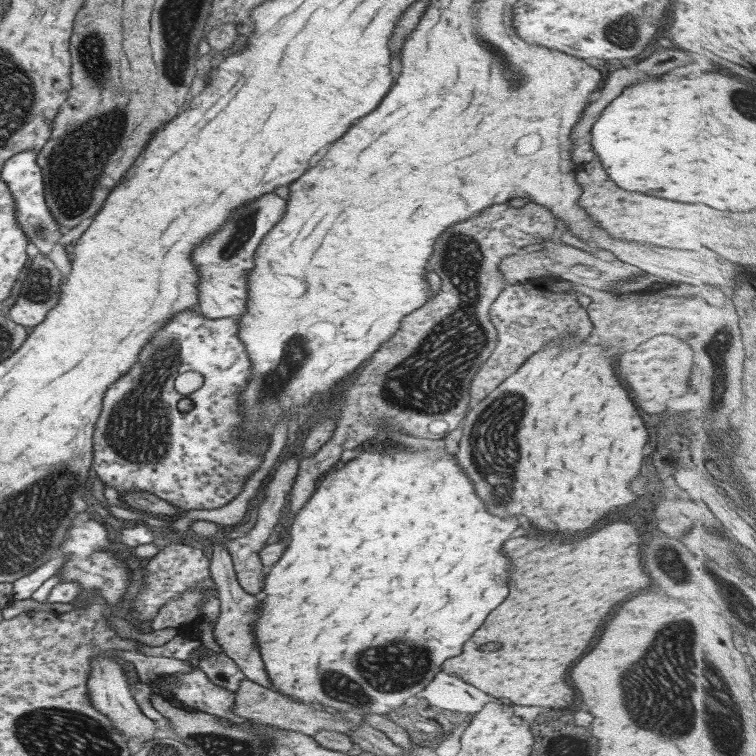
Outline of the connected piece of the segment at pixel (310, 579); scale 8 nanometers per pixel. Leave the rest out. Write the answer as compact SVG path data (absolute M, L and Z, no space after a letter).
M387 447L383 448L383 452L363 450L358 451L354 455L354 459L347 463L340 463L339 469L334 465L319 478L313 495L307 499L307 503L292 519L288 531L289 539L283 550L283 556L280 556L271 566L269 573L262 580L262 590L259 594L261 604L256 610L258 617L252 624L252 635L264 671L267 673L269 682L274 686L274 690L278 694L303 702L315 709L323 708L328 712L338 710L338 712L345 712L354 718L358 718L362 714L386 714L396 708L403 708L405 703L409 703L418 696L420 690L423 690L431 677L439 670L437 666L443 660L457 656L461 650L461 642L465 642L481 626L483 618L493 608L497 608L497 606L493 606L493 598L495 598L495 604L501 604L503 596L507 596L507 588L505 588L507 572L505 570L507 570L509 562L507 562L507 558L503 558L499 554L499 546L509 538L509 534L515 528L517 528L515 518L495 518L485 512L481 500L473 494L473 488L471 488L471 482L467 480L467 476L463 476L459 466L455 466L453 456L445 454L443 450L435 450L433 456L425 454L425 452L409 454L409 452L397 450L397 448L387 450Z

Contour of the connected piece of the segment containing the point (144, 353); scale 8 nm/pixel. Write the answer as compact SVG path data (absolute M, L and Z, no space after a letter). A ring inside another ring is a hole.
M197 308L179 311L150 336L149 344L143 345L137 356L139 360L133 363L127 374L107 388L91 438L91 469L103 486L113 488L118 494L154 493L185 511L219 508L241 493L243 482L259 466L267 442L261 442L259 448L243 448L235 437L239 436L239 426L243 424L237 398L252 372L247 351L237 336L237 323L234 317L208 319ZM187 370L199 372L202 385L183 396L174 389L173 383L178 374ZM181 398L189 398L193 408L187 412L177 410L175 404Z

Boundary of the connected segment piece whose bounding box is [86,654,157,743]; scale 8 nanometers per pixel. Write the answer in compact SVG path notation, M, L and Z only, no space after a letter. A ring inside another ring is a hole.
M96 654L90 658L91 670L86 682L86 691L90 698L91 706L106 716L115 730L118 730L123 737L134 738L135 741L143 743L143 741L151 740L156 736L157 730L155 723L149 718L145 717L139 708L138 704L132 697L130 690L130 680L123 671L123 666L115 663L109 657L102 657L102 654Z

